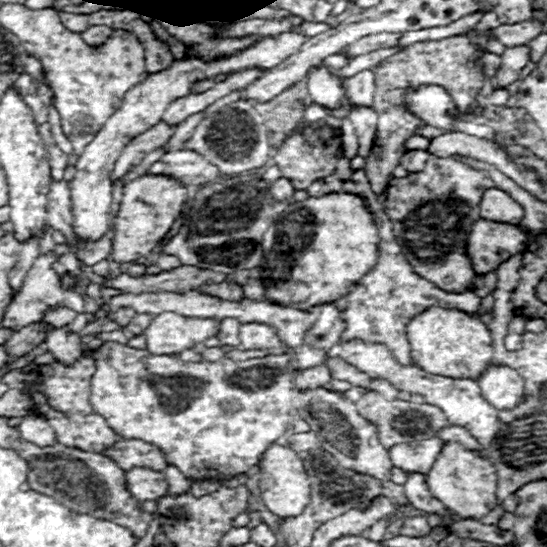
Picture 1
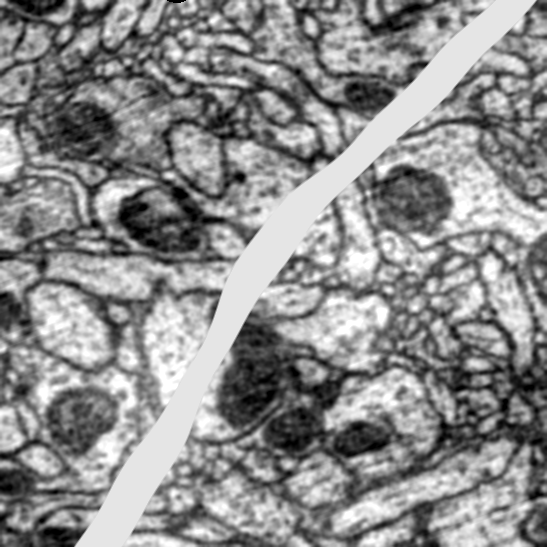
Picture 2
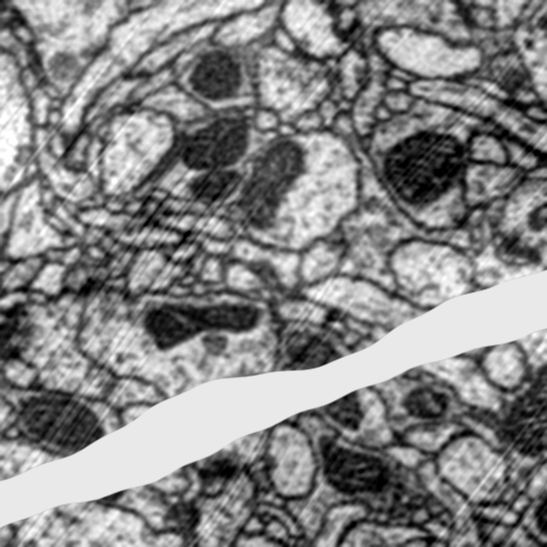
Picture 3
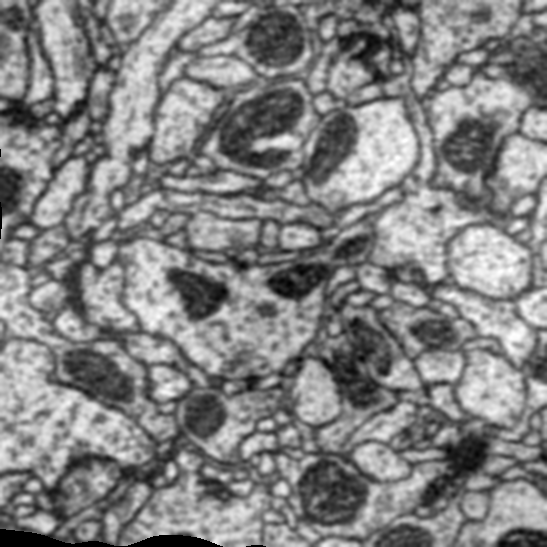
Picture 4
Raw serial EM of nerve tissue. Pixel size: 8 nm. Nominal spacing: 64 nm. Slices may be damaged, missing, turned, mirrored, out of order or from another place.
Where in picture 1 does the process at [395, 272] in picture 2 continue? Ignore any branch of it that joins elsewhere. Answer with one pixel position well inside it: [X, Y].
[137, 325]

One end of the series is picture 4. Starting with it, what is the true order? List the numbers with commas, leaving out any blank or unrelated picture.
4, 1, 3, 2

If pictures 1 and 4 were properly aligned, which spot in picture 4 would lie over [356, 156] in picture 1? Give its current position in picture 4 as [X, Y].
[400, 66]

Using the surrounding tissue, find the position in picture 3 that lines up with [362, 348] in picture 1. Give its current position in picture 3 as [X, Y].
[350, 290]

